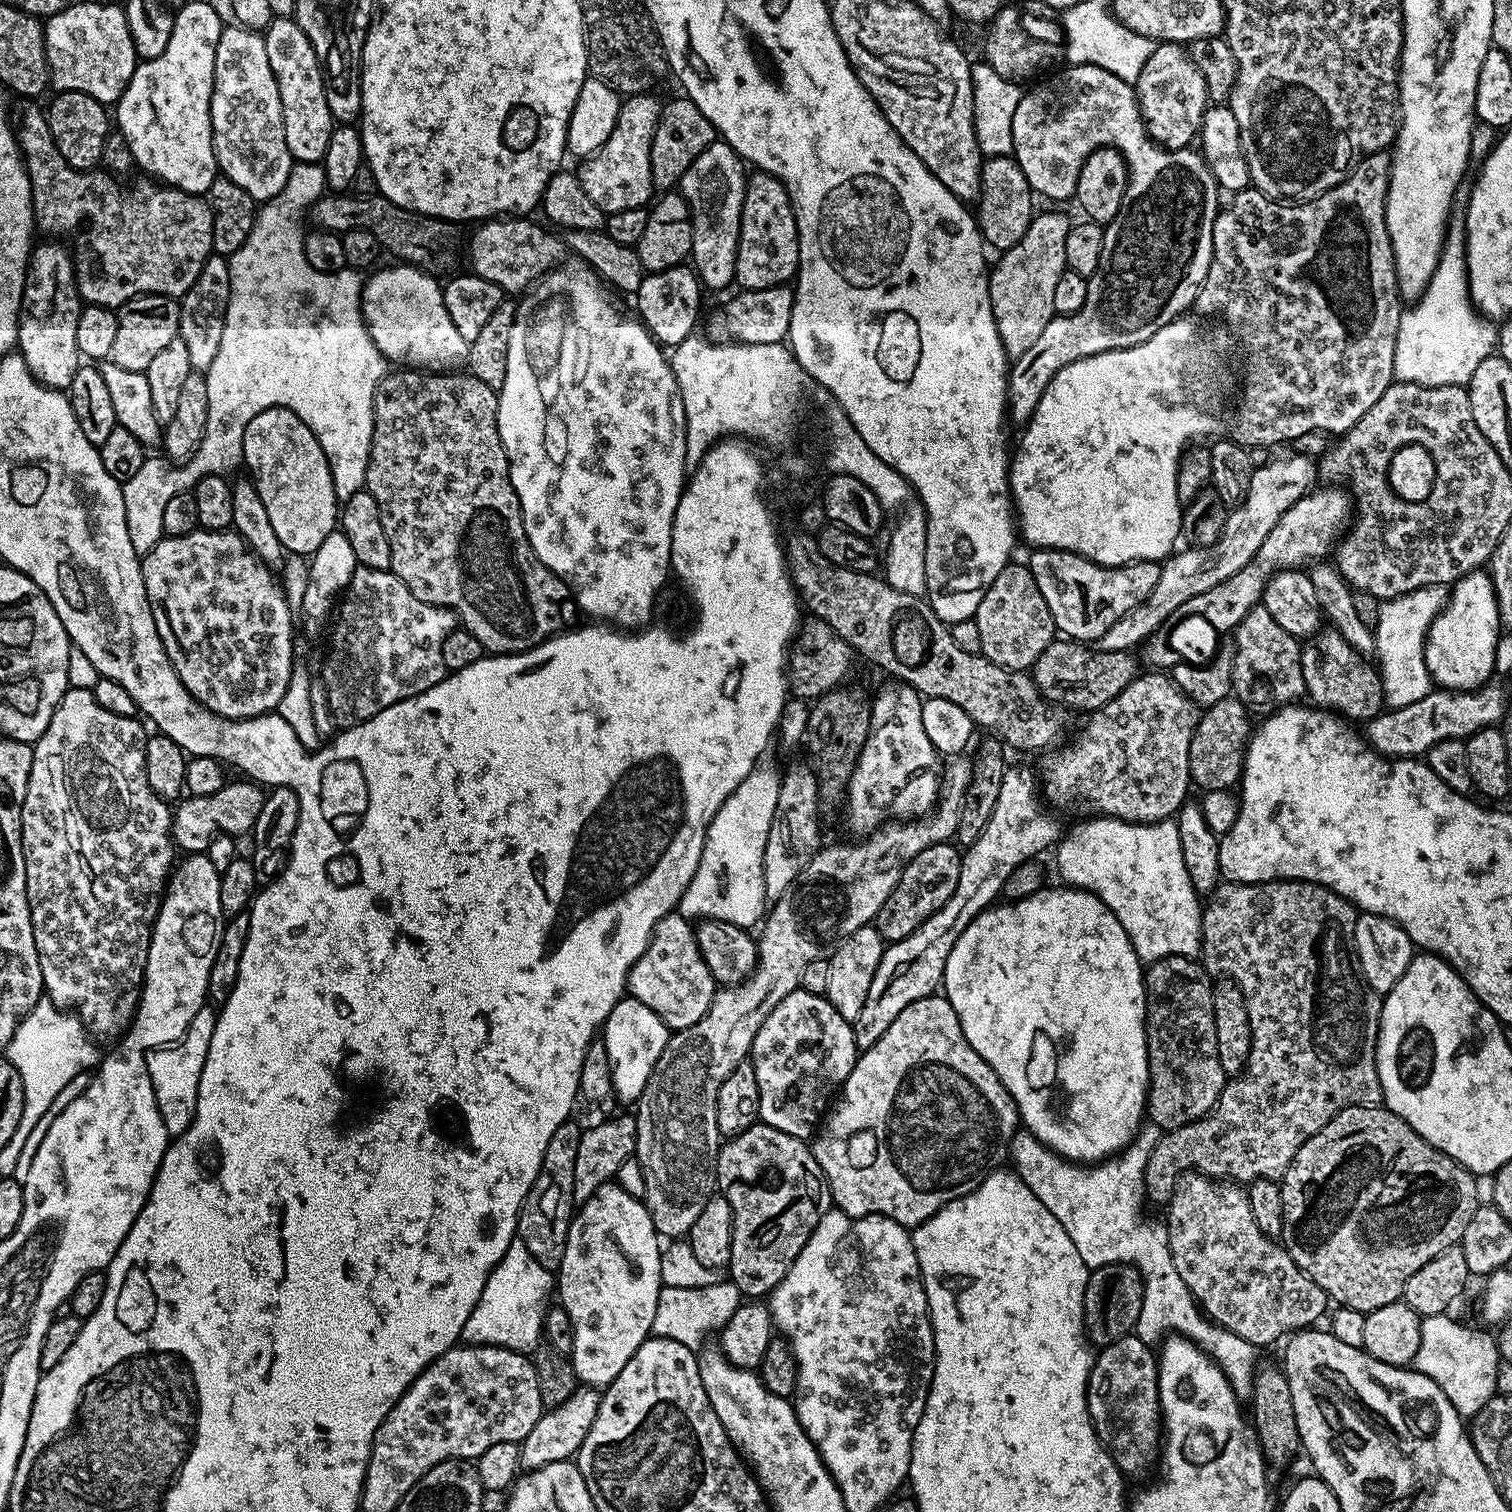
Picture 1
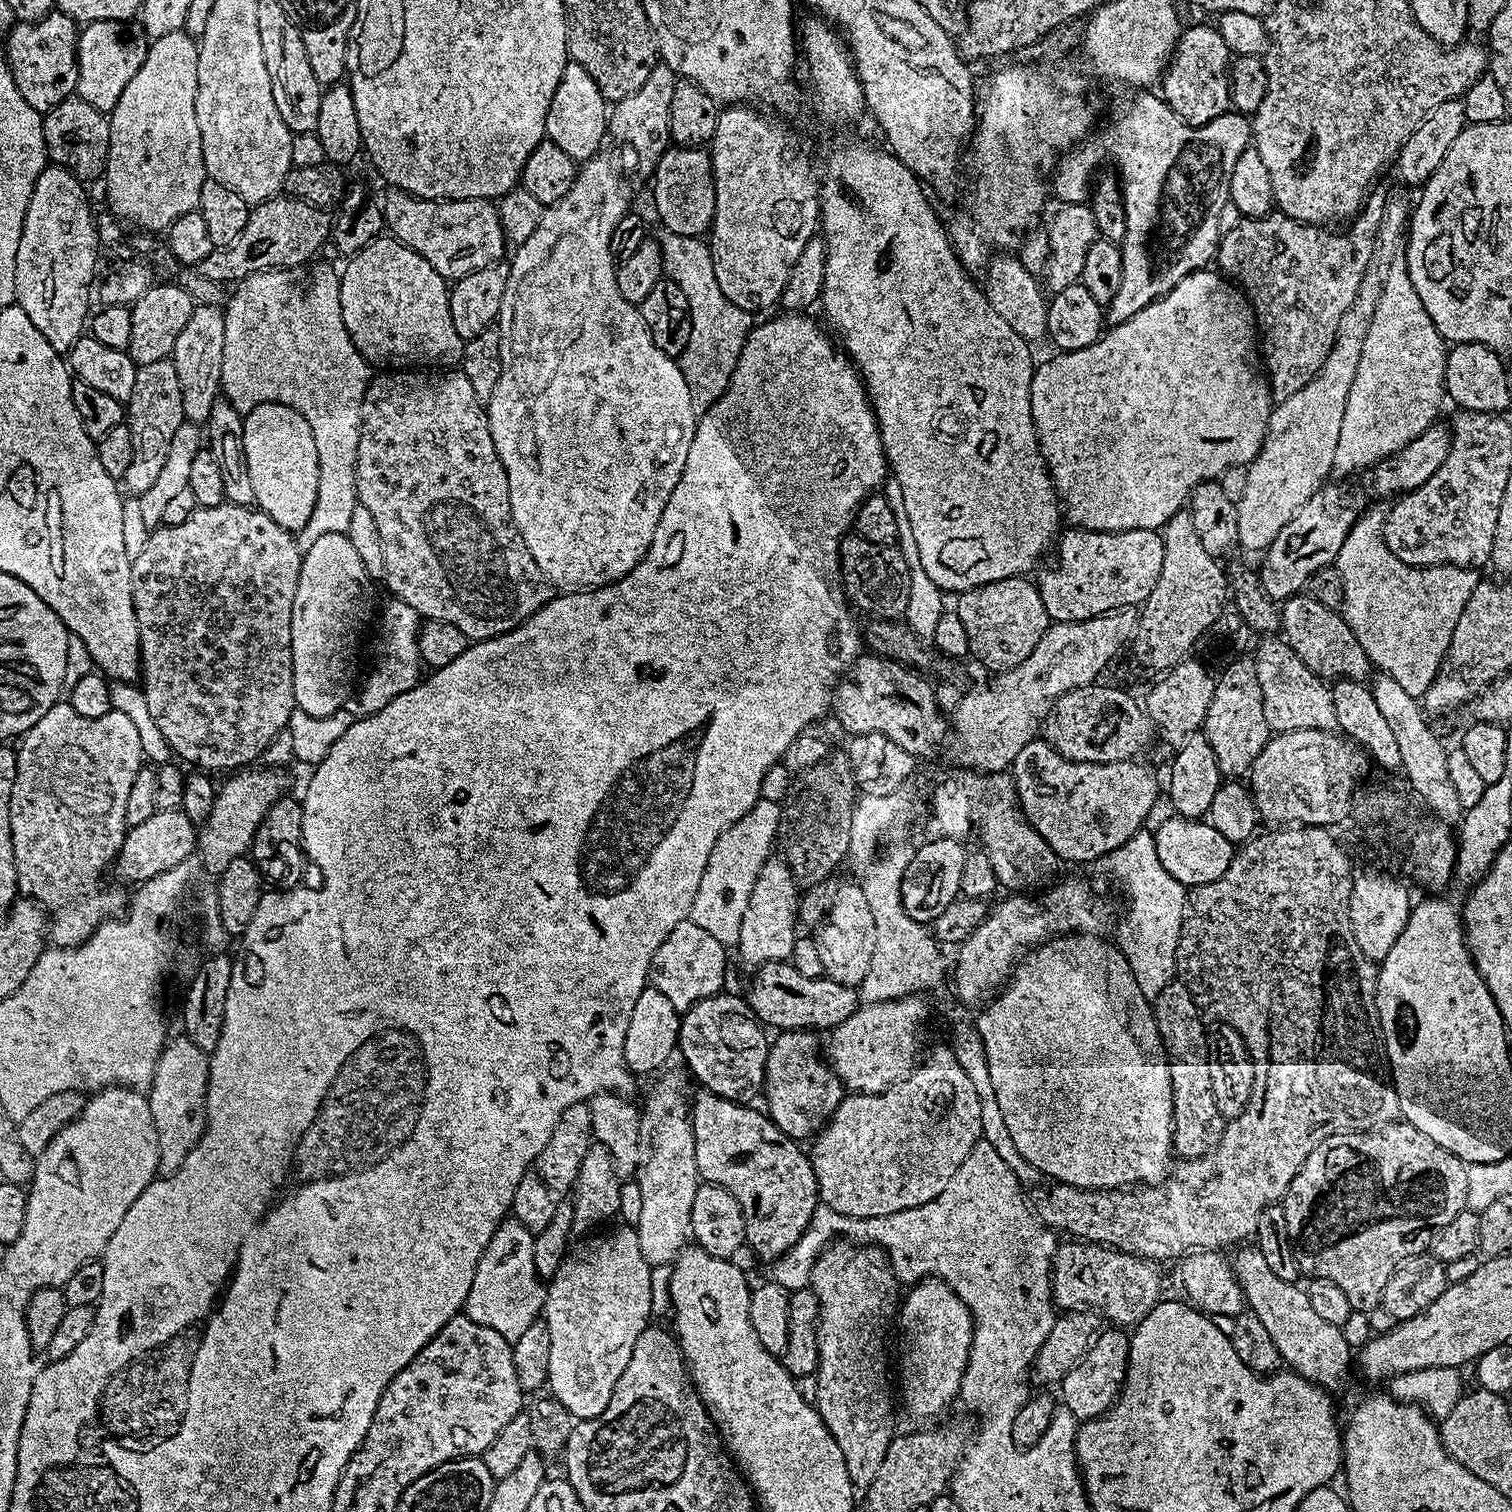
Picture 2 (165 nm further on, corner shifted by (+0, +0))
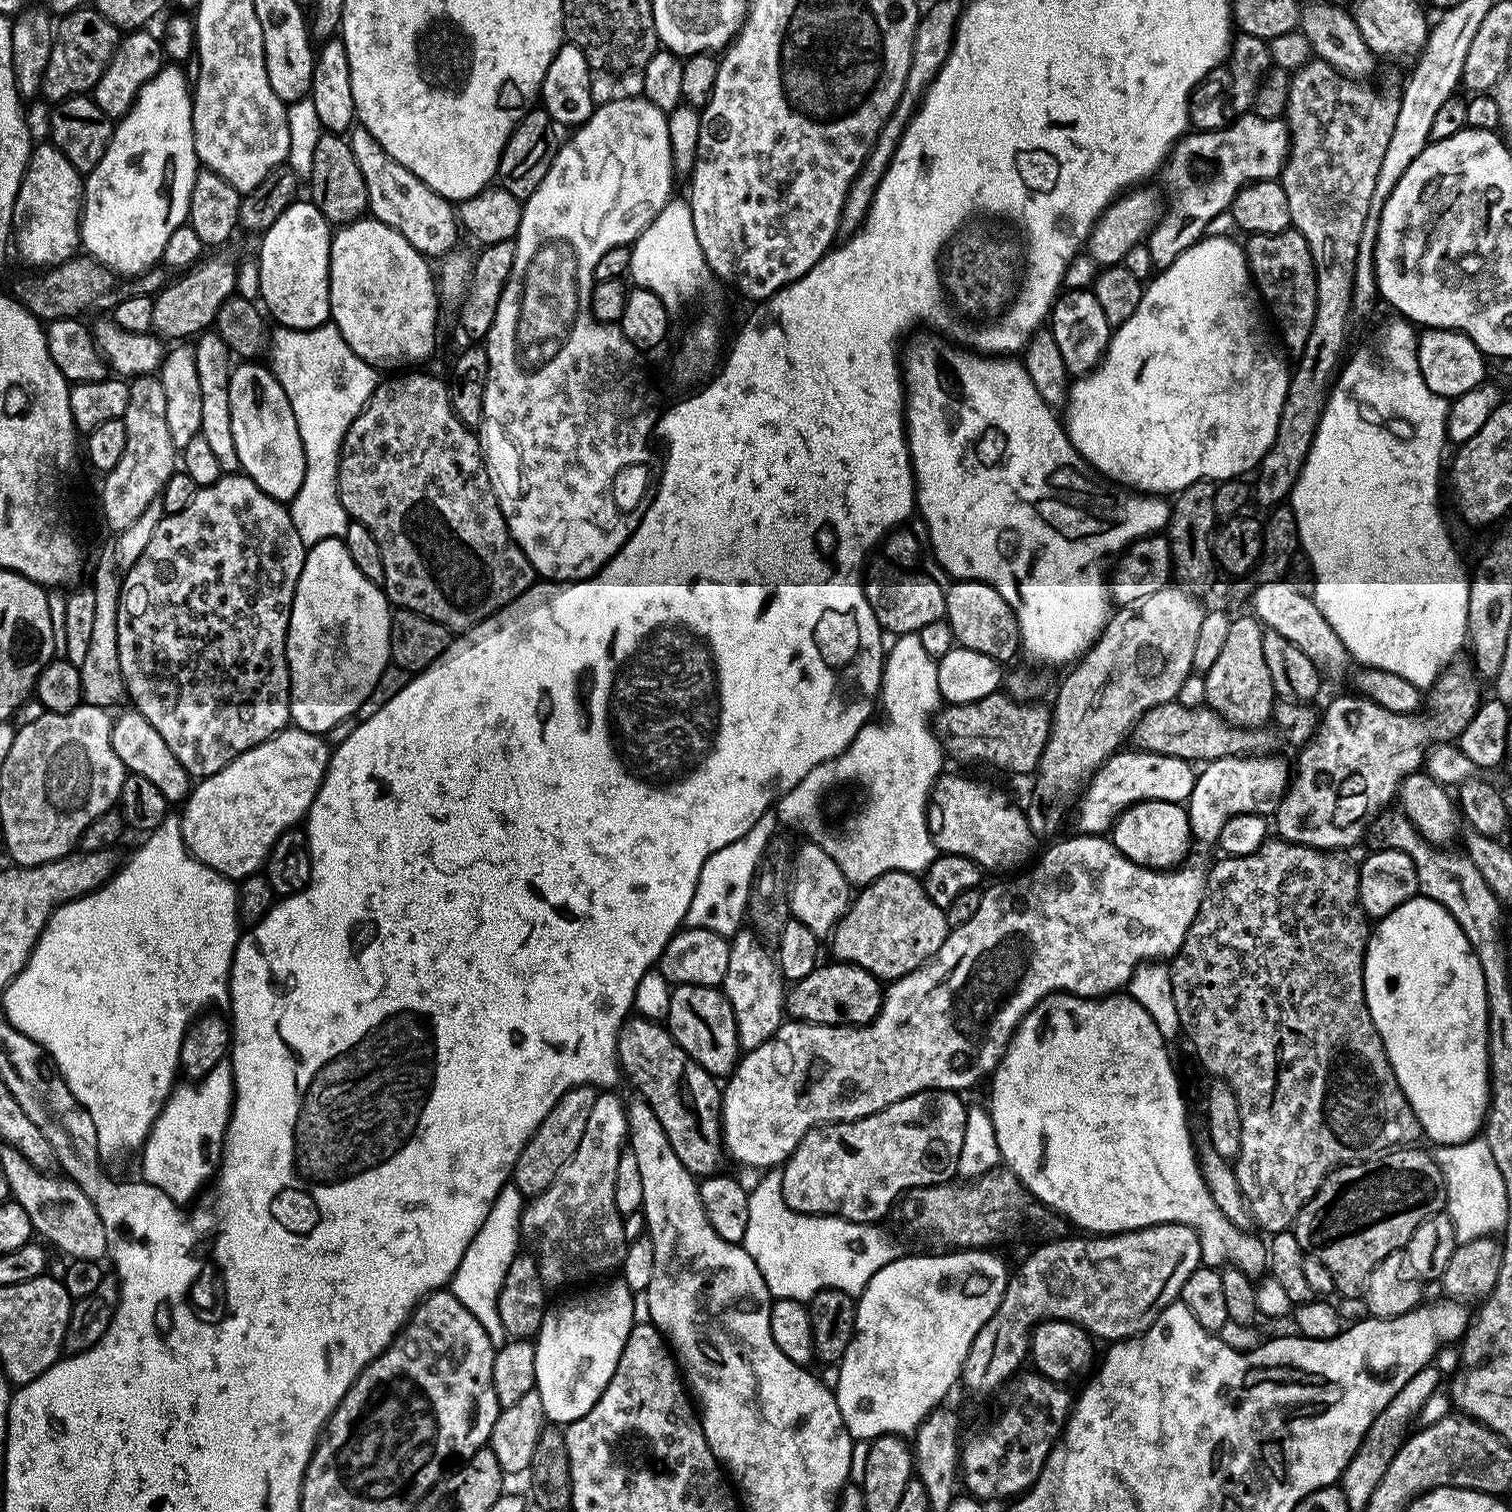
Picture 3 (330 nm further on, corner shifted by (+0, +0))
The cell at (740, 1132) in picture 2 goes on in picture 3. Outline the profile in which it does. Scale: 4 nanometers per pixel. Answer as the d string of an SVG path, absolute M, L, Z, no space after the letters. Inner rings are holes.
M639 1014L624 1021L618 1034L616 1059L620 1062L620 1071L637 1088L639 1099L645 1100L654 1110L658 1122L662 1122L662 1130L666 1130L666 1138L670 1138L670 1146L674 1146L674 1154L682 1161L682 1166L697 1178L711 1176L717 1171L720 1159L725 1159L724 1134L720 1131L720 1101L722 1088L717 1077L712 1076L678 1042L673 1038L663 1023L648 1020Z

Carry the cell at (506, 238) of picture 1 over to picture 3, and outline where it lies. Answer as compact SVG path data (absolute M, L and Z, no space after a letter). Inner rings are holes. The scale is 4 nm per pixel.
M359 126L353 127L346 136L350 150L354 150L354 162L358 162L358 170L362 170L362 178L366 178L366 194L368 195L368 212L386 226L398 230L414 250L418 250L426 258L443 258L446 253L457 247L462 225L458 219L457 209L453 201L439 196L426 182L419 180L406 166L394 162L382 146L370 134L370 130Z

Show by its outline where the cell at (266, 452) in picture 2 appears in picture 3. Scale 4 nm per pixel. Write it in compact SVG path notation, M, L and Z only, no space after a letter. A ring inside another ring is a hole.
M240 362L233 367L230 374L230 422L234 426L234 446L238 450L243 475L251 478L263 492L270 494L270 498L291 502L302 486L310 462L304 457L304 440L298 434L294 410L275 376L260 362Z

